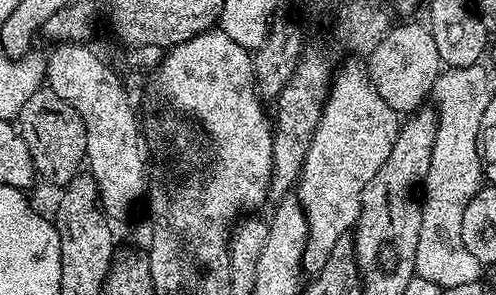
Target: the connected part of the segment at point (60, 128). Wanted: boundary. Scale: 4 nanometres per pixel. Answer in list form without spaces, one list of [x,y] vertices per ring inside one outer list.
[[[38,88],[30,99],[26,99],[18,118],[18,128],[22,139],[26,139],[26,147],[30,147],[36,172],[41,178],[45,177],[52,185],[65,187],[81,172],[88,155],[86,127],[78,111],[70,107],[66,99],[54,95],[52,88]]]

